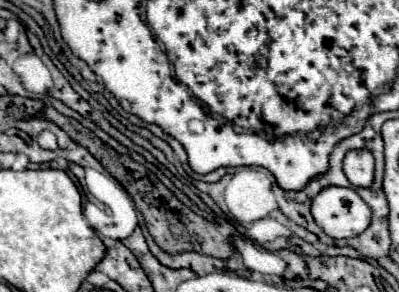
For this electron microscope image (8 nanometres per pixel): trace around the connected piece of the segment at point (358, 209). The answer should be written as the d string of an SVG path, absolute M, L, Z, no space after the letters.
M328 186L312 200L316 224L332 238L352 238L370 226L370 206L354 188Z

